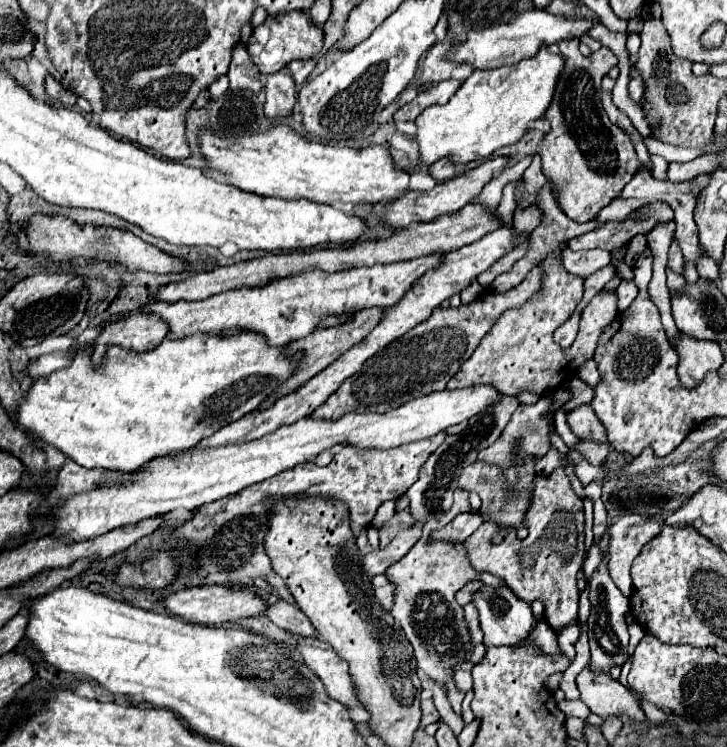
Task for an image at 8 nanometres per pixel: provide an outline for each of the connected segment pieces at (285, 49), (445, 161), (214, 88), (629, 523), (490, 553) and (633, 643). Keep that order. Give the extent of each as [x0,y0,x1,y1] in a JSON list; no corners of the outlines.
[[248,12,324,76],[430,158,458,180],[209,76,229,100],[608,512,664,596],[464,468,586,632],[628,624,646,656]]

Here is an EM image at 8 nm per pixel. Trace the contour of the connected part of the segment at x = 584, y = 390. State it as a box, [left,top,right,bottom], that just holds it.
[564,376,594,412]

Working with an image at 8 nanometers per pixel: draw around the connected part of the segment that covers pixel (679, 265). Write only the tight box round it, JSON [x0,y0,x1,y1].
[668,238,684,274]

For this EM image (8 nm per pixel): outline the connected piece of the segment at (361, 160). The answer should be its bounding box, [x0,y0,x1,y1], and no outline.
[200,126,410,204]

